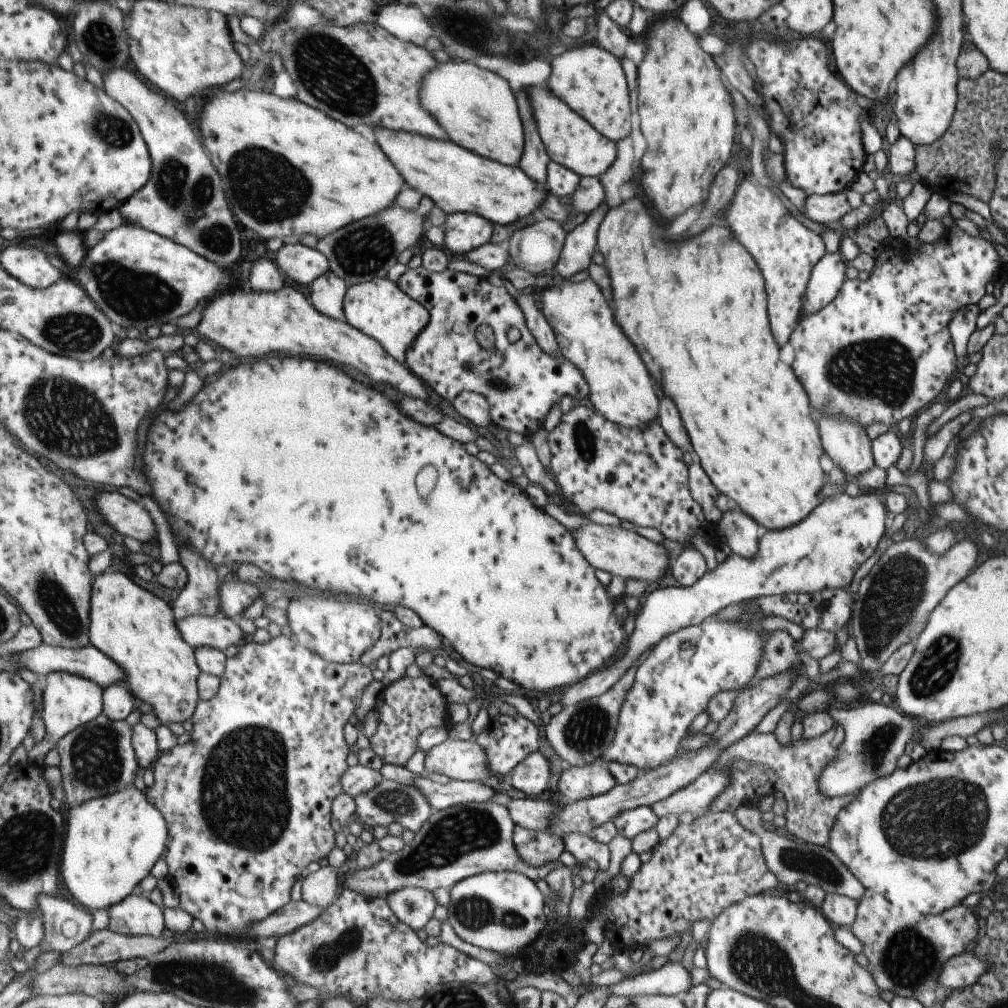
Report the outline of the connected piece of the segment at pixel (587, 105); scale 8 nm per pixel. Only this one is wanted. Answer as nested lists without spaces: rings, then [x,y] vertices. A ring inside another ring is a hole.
[[[590,43],[567,48],[567,52],[557,55],[551,60],[551,76],[545,82],[547,90],[555,94],[565,106],[569,106],[575,114],[578,114],[585,122],[588,122],[595,130],[599,131],[607,140],[617,142],[623,136],[629,135],[629,97],[621,64],[613,58],[613,54],[607,54],[604,48]]]

